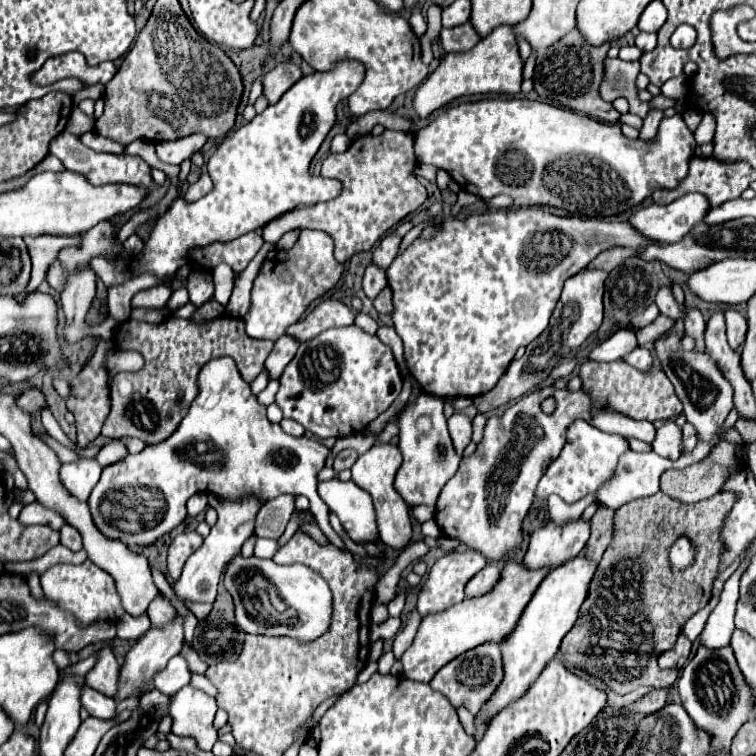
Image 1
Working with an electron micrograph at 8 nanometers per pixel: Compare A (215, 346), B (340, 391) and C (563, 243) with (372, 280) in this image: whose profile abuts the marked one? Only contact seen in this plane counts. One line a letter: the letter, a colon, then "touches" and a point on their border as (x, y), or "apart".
A: apart
B: apart
C: touches (386, 277)

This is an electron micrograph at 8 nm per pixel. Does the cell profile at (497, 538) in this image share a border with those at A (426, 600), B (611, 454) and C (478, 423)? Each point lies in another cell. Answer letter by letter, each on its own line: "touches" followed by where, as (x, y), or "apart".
A: touches (477, 551)
B: touches (593, 425)
C: touches (484, 430)

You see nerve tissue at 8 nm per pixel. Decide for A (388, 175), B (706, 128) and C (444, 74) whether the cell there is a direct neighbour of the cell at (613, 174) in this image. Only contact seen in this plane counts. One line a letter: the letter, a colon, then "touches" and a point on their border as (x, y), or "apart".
A: touches (414, 149)
B: touches (694, 139)
C: touches (509, 97)

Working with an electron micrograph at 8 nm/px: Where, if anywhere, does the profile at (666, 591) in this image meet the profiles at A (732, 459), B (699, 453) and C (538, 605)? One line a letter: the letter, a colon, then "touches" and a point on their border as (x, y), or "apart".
A: touches (685, 502)
B: touches (636, 498)
C: touches (579, 610)

